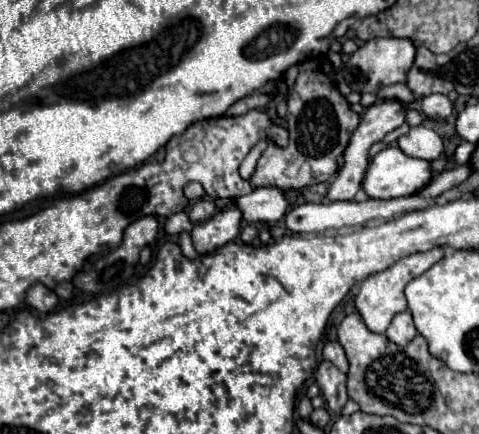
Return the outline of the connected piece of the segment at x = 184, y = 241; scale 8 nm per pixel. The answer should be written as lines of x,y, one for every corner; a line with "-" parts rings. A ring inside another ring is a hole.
181,232
179,234
179,246
181,246
181,252
187,256
187,258
197,258
199,254
195,252
193,244
191,244
191,234
189,232

